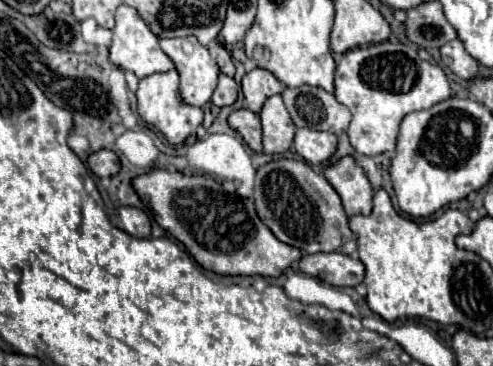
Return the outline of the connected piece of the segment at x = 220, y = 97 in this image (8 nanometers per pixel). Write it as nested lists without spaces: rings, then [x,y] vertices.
[[[220,74],[220,80],[218,80],[218,88],[212,96],[212,104],[216,106],[230,106],[234,104],[238,98],[238,86],[234,82],[234,78],[226,76],[226,74]]]

